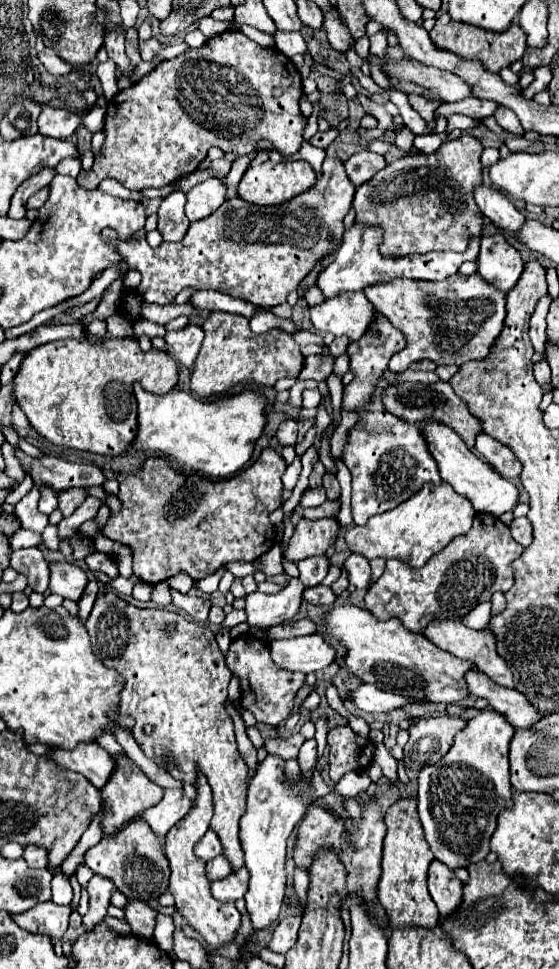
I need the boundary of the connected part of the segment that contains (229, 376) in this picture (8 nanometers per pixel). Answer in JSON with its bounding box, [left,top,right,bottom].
[192,313,304,397]

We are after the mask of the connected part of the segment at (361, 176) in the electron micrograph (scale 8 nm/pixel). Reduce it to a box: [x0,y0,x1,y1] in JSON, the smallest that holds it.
[344,151,386,187]

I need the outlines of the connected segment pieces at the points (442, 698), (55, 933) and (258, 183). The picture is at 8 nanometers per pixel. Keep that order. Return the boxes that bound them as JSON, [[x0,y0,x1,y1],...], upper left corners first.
[[326,605,476,703],[14,901,72,939],[238,153,316,205]]

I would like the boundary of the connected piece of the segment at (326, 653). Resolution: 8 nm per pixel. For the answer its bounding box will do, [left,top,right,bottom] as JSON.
[270,633,336,673]

